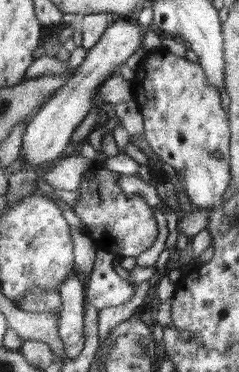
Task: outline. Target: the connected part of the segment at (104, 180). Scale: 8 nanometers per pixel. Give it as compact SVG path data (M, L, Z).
M101 164L100 169L94 169L88 172L88 175L82 175L80 185L78 185L78 203L73 206L73 212L83 223L84 234L92 238L97 250L103 249L119 258L138 257L142 252L150 249L154 245L160 230L155 219L155 212L146 202L142 195L127 197L117 184L118 173L110 170Z

